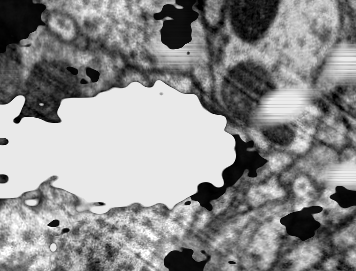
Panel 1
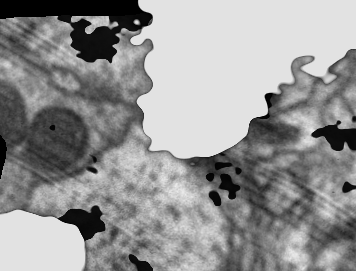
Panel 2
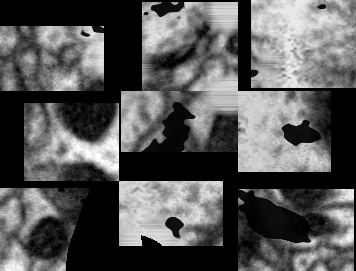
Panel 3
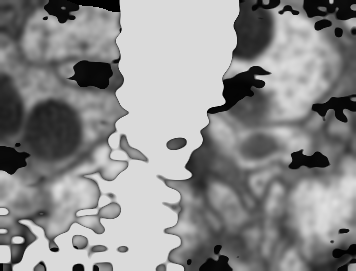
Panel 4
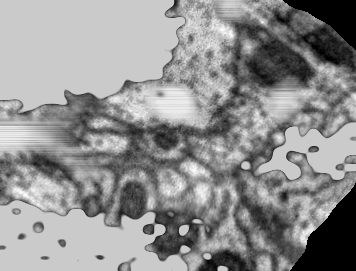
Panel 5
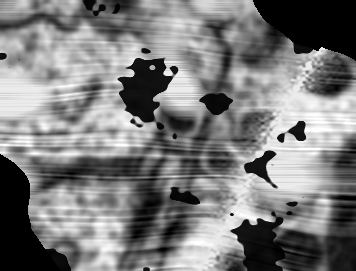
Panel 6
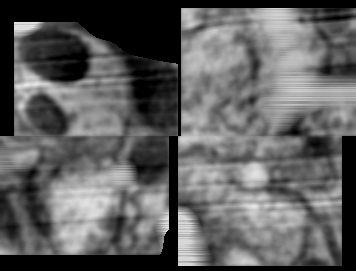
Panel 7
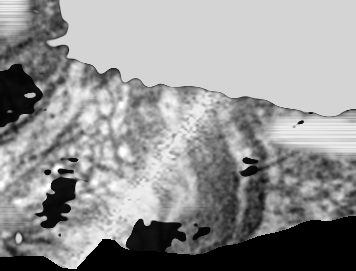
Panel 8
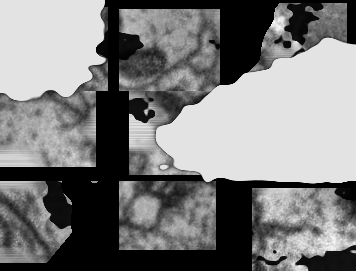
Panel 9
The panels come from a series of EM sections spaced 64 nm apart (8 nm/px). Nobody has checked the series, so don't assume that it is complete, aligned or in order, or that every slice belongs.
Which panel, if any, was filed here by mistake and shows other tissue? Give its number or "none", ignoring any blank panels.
8

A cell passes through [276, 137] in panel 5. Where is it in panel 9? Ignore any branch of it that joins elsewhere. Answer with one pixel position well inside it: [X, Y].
[145, 211]

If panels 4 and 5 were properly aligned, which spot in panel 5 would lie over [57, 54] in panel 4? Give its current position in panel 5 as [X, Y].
[334, 121]

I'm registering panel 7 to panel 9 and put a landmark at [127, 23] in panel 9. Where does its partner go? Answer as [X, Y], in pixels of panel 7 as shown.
[75, 86]

